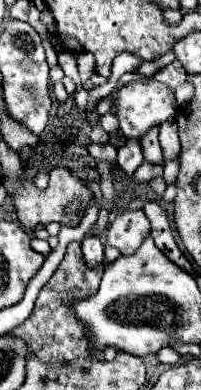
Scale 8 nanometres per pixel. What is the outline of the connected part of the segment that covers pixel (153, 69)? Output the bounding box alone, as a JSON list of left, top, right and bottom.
[136,50,174,76]

